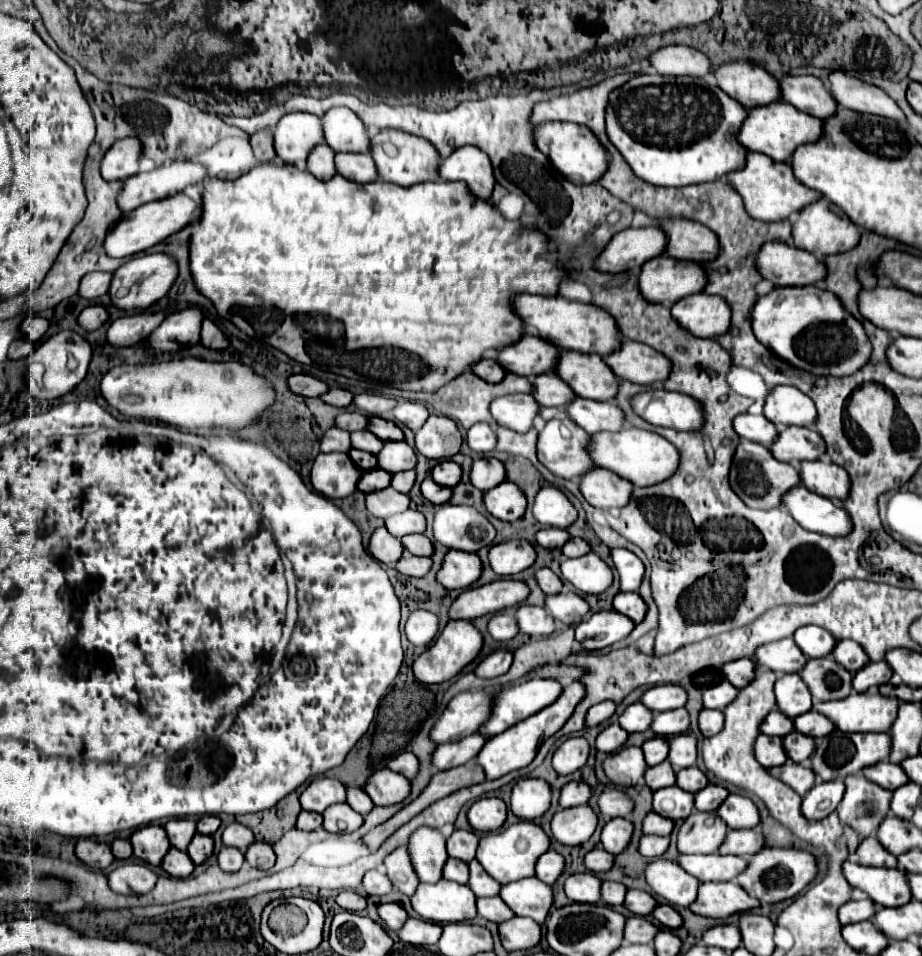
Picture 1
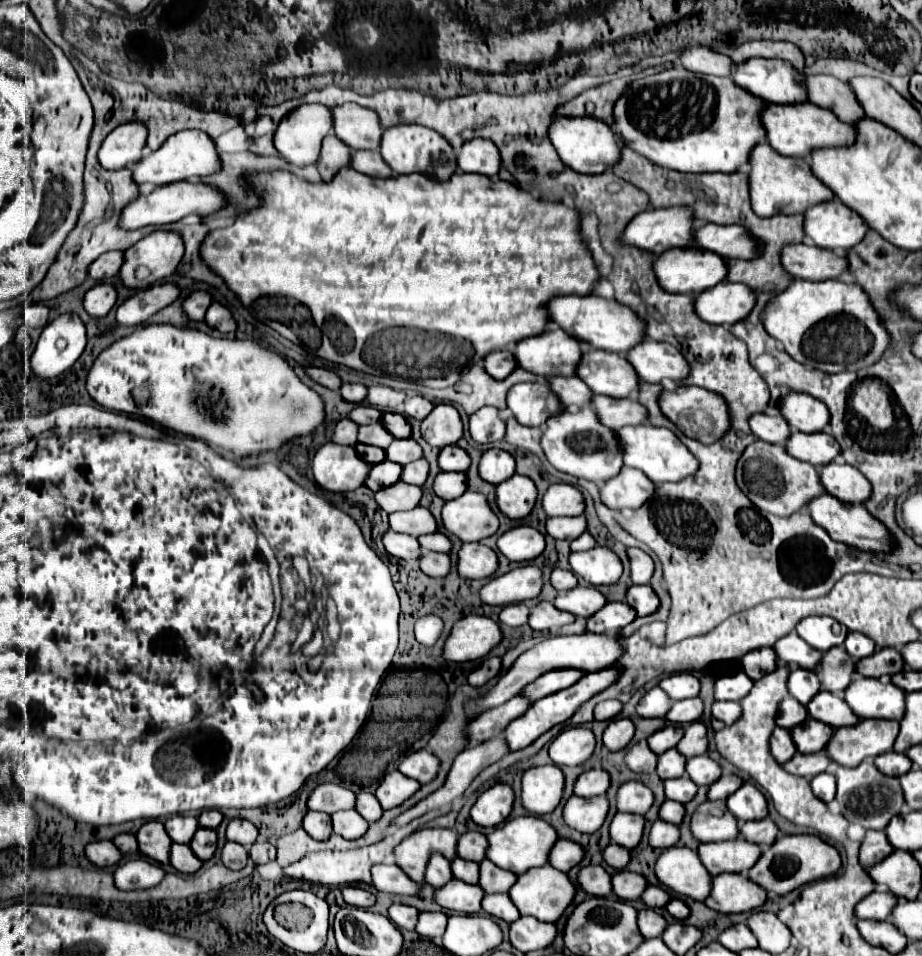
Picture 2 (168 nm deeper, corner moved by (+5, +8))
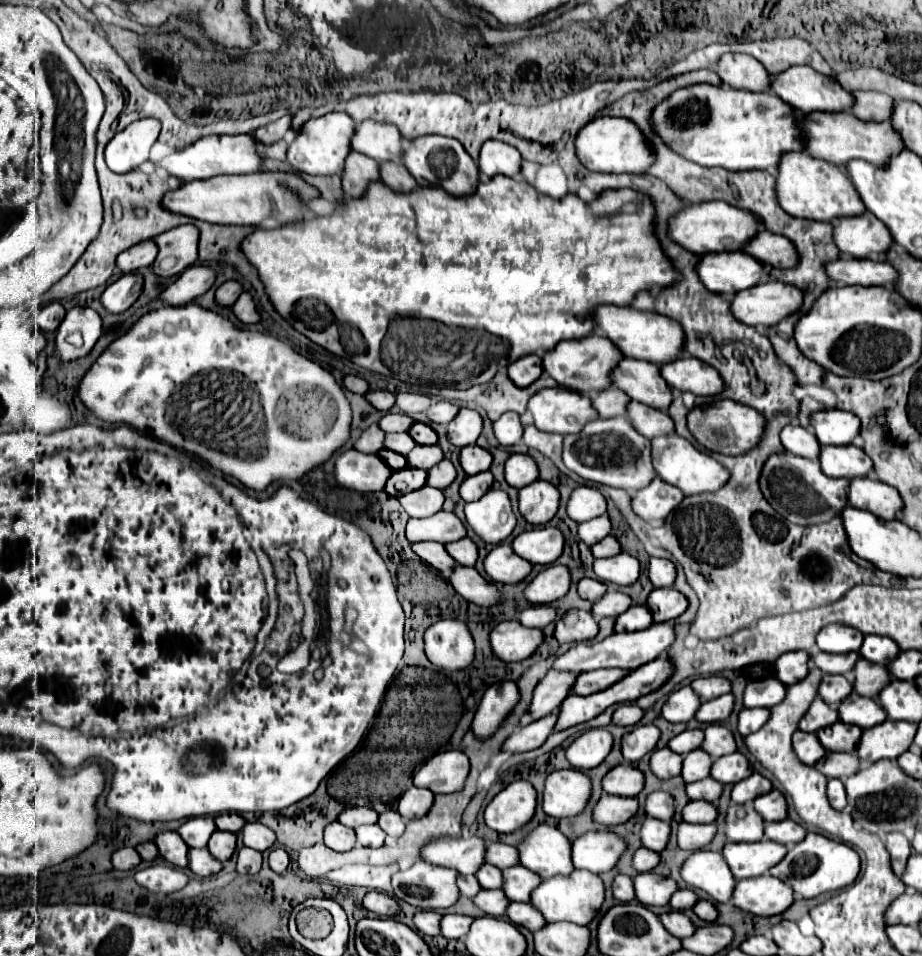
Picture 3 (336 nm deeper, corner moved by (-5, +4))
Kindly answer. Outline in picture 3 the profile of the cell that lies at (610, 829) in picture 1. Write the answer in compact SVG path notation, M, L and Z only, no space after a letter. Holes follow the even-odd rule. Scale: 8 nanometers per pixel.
M646 817L640 827L640 841L646 849L652 851L662 851L668 843L668 835L670 835L670 825L660 819Z

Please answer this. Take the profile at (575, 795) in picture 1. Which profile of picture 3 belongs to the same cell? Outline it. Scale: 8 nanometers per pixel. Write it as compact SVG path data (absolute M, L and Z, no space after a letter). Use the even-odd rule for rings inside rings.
M618 765L606 773L602 779L604 793L620 795L620 797L636 797L642 789L642 773L632 765Z

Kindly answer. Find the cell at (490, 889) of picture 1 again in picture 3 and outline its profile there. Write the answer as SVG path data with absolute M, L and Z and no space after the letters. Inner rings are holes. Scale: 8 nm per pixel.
M508 867L502 871L504 883L502 883L502 891L510 901L520 901L520 903L528 903L528 897L532 893L532 889L536 885L540 885L540 877L536 877L536 873L524 869L524 867Z

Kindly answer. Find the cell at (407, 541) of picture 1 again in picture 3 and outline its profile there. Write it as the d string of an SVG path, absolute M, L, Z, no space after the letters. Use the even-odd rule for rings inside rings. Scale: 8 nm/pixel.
M468 537L458 539L458 541L452 541L452 543L446 543L444 549L446 549L448 555L450 555L456 563L460 563L460 565L472 567L472 565L476 563L478 549L476 549L476 545L474 545Z

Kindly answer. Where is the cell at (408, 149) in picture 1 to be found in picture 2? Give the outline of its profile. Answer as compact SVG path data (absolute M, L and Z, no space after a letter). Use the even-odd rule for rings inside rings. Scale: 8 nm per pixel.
M396 125L386 129L382 135L380 153L396 175L422 173L422 175L434 175L434 179L438 181L448 181L450 175L454 175L458 169L452 145L440 133L422 125Z

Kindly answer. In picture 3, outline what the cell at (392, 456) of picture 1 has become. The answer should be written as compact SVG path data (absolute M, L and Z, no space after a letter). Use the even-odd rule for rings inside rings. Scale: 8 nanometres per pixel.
M416 445L408 455L406 455L406 459L408 459L408 465L410 467L416 467L416 469L430 469L432 465L436 465L440 459L442 459L444 455L442 455L442 451L440 451L440 447L438 445Z

